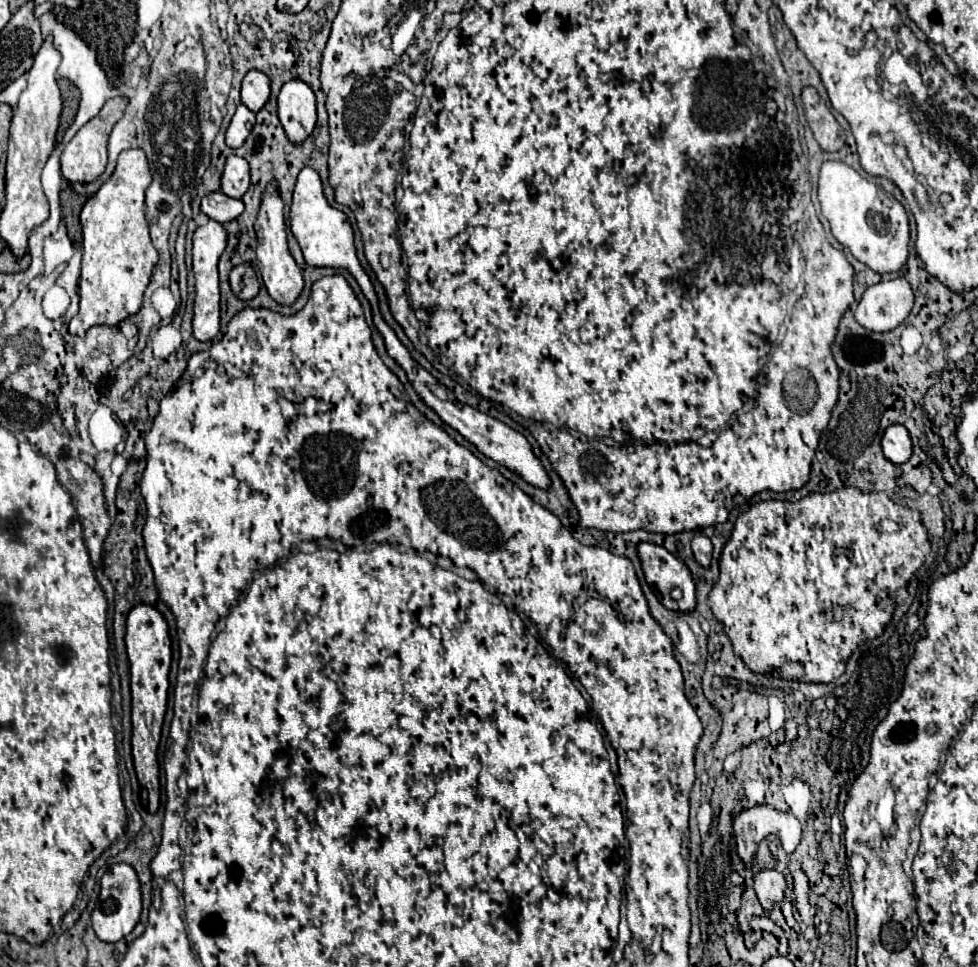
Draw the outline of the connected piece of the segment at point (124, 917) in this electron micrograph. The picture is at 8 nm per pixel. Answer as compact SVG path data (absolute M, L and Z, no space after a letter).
M114 864L102 876L102 890L100 890L100 904L92 912L92 928L104 942L118 942L120 938L128 936L140 920L142 912L142 892L140 880L130 864Z

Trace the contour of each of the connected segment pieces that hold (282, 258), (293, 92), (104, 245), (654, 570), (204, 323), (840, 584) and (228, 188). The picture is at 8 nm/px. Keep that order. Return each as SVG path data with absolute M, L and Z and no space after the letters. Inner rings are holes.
M268 186L264 192L264 202L258 214L258 220L254 224L256 228L256 238L258 238L258 264L260 264L260 274L262 280L266 284L268 294L284 306L290 306L296 302L296 298L300 296L302 288L304 288L304 280L300 274L300 268L296 266L294 258L288 252L288 244L286 244L286 226L284 226L284 214L282 214L282 198L278 196L278 192L274 190L274 186Z
M290 80L278 94L278 116L292 144L302 144L316 128L316 98L308 84Z
M124 150L108 182L88 198L82 208L82 274L80 274L80 312L70 322L70 334L84 336L92 326L114 326L142 306L144 290L158 262L158 252L150 242L144 216L144 194L152 184L148 162L142 150Z
M640 542L636 546L638 558L642 562L642 570L646 576L646 582L656 588L658 600L674 612L690 612L696 608L694 598L694 580L690 576L690 570L686 564L682 564L674 554L670 554L666 548L652 544L652 542ZM674 586L682 588L684 600L672 600L670 590Z
M208 220L208 224L196 228L194 232L194 276L196 276L196 302L194 302L194 338L200 342L214 340L214 336L220 332L220 286L218 286L218 260L226 248L228 234L226 228L216 222Z
M846 486L828 494L808 494L806 498L798 502L778 502L778 500L768 500L768 502L758 502L754 504L748 512L740 514L730 540L726 542L718 566L720 574L718 580L712 584L712 590L708 594L708 606L712 608L714 618L722 624L724 634L730 638L734 654L742 658L742 662L752 670L752 672L770 672L774 676L782 676L786 664L800 664L802 666L802 676L798 680L802 682L812 682L812 684L830 684L838 680L844 670L850 654L868 640L878 638L886 626L892 622L892 614L896 608L896 590L906 586L914 572L924 564L926 554L930 552L930 540L928 540L928 530L922 524L920 512L914 508L902 508L894 504L884 492L860 492L858 488ZM842 550L850 550L852 554L846 556Z
M228 156L222 174L222 192L232 198L242 198L250 186L250 166L242 156Z

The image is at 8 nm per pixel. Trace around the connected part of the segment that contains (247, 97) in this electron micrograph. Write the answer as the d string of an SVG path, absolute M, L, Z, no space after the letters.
M250 70L242 80L242 104L262 110L270 98L270 78L260 70Z

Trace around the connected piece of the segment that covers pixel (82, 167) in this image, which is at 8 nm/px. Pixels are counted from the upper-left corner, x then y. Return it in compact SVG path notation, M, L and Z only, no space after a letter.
M112 98L104 104L104 108L100 110L100 114L96 118L92 118L88 124L84 124L78 134L70 140L70 144L64 148L60 164L62 164L62 176L72 182L72 184L88 184L94 182L106 168L108 162L108 152L106 152L106 144L110 138L110 132L114 128L114 124L118 122L118 112L122 116L126 106L126 98Z

